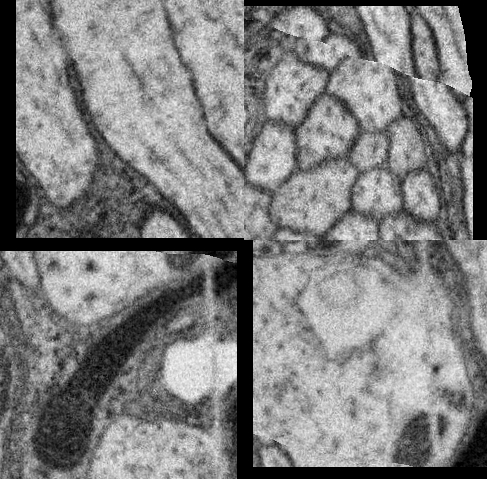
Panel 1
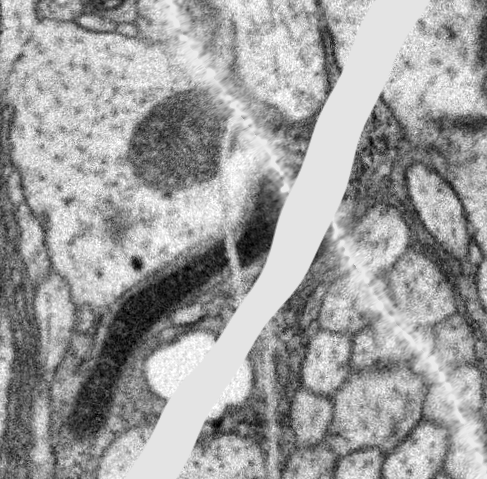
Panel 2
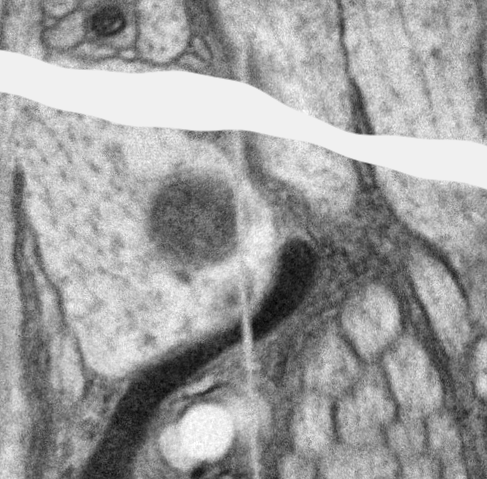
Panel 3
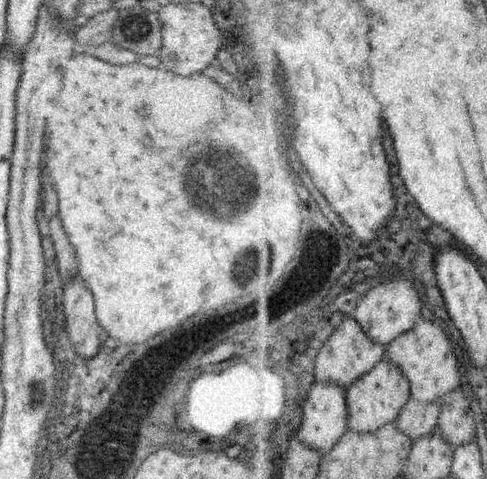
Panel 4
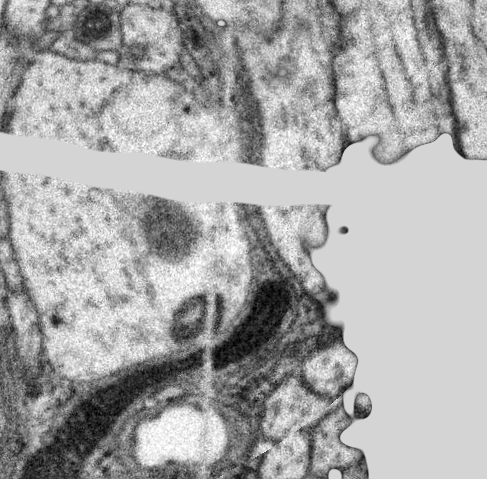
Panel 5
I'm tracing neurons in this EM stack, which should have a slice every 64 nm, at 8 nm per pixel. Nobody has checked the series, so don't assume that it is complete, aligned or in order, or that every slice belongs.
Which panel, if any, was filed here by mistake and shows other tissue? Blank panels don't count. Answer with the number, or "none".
none

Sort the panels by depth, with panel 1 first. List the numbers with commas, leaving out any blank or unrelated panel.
1, 5, 4, 3, 2

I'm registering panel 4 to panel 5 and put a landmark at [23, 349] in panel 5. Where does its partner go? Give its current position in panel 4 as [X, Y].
[77, 314]

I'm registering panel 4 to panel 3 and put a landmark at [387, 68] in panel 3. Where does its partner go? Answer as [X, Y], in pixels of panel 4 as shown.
[412, 89]

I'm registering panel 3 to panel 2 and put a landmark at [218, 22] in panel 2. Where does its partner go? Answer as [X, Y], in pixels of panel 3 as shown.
[233, 61]

